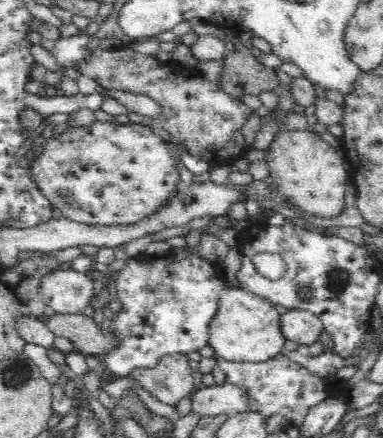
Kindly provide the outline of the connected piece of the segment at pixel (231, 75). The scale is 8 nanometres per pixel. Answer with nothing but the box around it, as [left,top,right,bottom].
[217,43,279,99]

